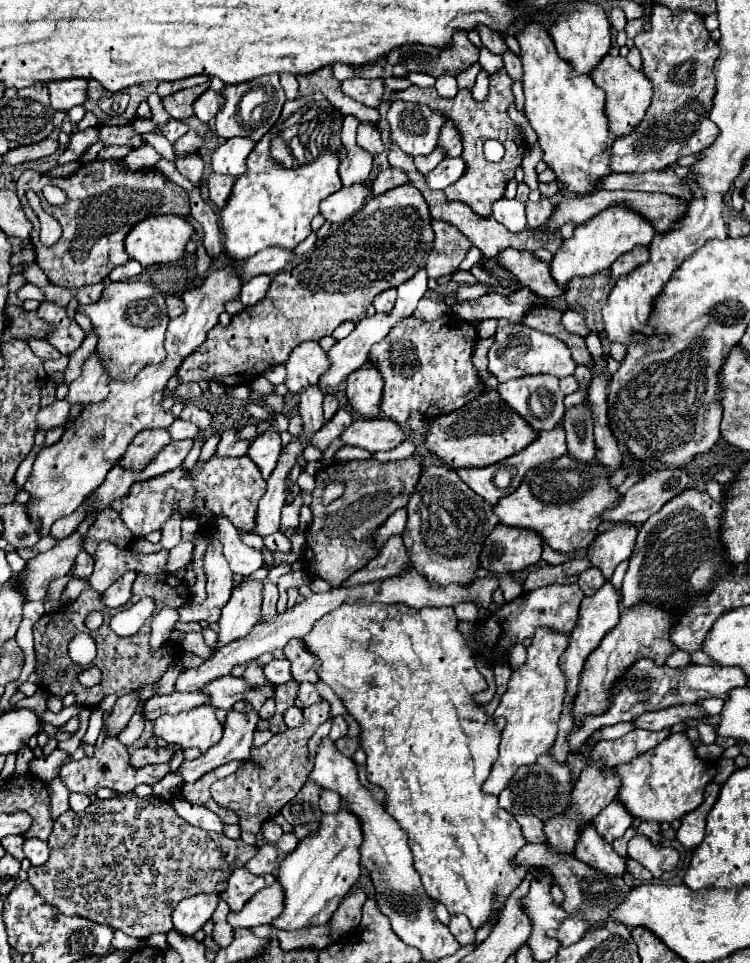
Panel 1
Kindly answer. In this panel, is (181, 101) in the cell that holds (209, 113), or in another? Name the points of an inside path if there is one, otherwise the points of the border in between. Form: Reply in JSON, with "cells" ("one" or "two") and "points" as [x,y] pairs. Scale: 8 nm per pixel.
{"cells":"two","points":[[194,114],[192,104],[195,102],[195,99],[197,97],[200,97],[209,88]]}

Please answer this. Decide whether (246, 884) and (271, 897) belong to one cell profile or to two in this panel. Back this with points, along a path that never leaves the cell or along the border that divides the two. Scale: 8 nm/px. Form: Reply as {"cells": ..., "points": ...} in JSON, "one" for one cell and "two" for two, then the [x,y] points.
{"cells":"two","points":[[231,910],[238,911],[243,909],[245,903],[255,893],[271,886],[276,880]]}

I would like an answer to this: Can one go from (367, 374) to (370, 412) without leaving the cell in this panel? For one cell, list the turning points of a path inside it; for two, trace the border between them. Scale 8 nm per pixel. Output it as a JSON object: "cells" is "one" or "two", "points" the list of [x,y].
{"cells":"one","points":[[362,402]]}

